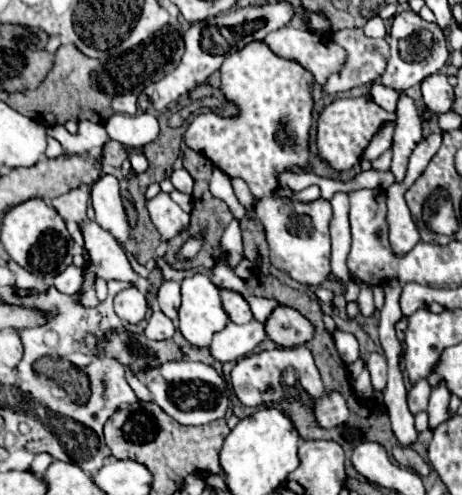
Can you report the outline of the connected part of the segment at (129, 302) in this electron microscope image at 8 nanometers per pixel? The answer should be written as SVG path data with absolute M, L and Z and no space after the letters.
M128 287L114 297L114 311L126 323L140 323L148 311L146 297L136 287Z

